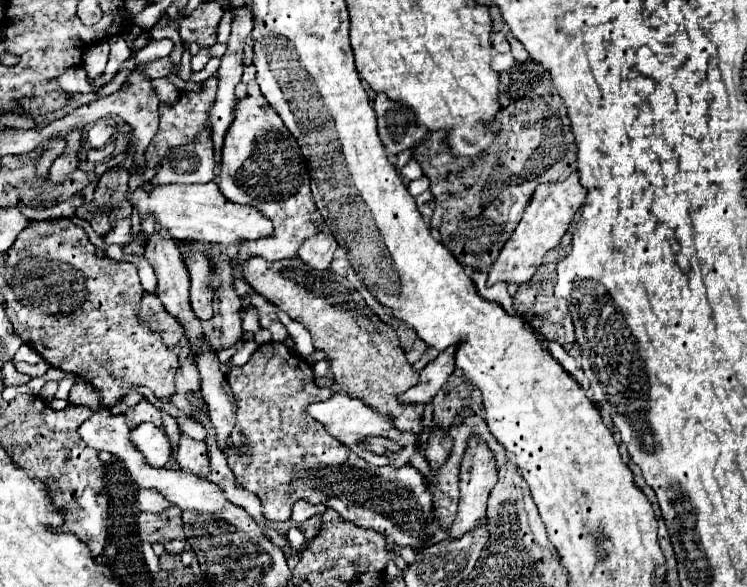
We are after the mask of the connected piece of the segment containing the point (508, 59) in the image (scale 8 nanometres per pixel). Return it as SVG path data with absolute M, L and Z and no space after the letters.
M508 52L508 54L496 54L496 56L492 58L492 70L494 70L494 72L498 70L498 74L500 74L500 72L504 72L512 62L514 62L514 58L512 58L510 52Z

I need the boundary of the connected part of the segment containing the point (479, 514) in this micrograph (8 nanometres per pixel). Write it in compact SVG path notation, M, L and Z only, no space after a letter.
M472 434L470 440L468 440L468 446L466 446L462 464L460 464L460 502L458 502L456 520L450 528L452 538L460 538L462 534L474 530L478 520L482 520L486 516L488 494L496 486L496 482L498 482L498 472L496 472L494 454L492 454L492 450L488 448L488 444L484 440L480 440L476 434Z

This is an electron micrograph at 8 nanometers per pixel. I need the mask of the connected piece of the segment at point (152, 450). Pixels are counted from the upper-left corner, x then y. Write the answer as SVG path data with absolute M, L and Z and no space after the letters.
M140 424L132 430L132 442L136 448L146 456L148 464L154 468L164 468L170 462L172 444L164 430L156 428L154 424Z

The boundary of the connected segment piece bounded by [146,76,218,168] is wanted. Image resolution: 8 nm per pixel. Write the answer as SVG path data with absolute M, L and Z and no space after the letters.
M212 76L212 78L208 78L204 82L204 90L202 92L186 92L186 94L182 94L182 98L178 100L176 106L160 104L160 130L156 132L156 138L150 142L150 146L146 150L148 168L154 168L168 154L170 148L188 144L188 142L192 142L192 138L196 138L200 128L204 128L208 112L212 108L212 102L216 98L216 86L218 86L218 78Z

